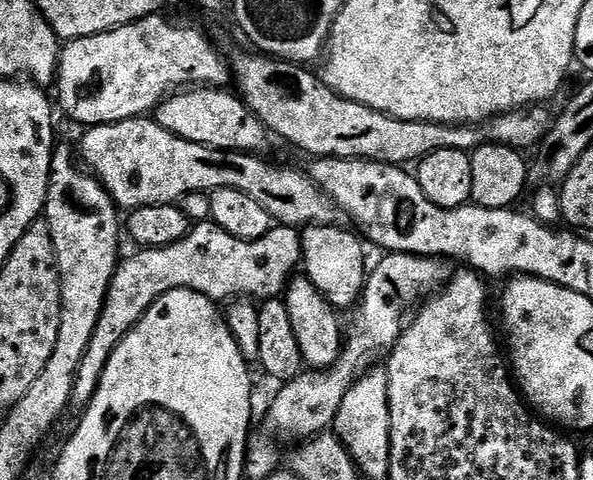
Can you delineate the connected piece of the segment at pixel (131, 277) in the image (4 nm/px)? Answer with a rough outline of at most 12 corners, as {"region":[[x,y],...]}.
{"region":[[213,221],[119,262],[69,410],[85,411],[116,345],[164,293],[277,299],[299,228],[237,239]]}

